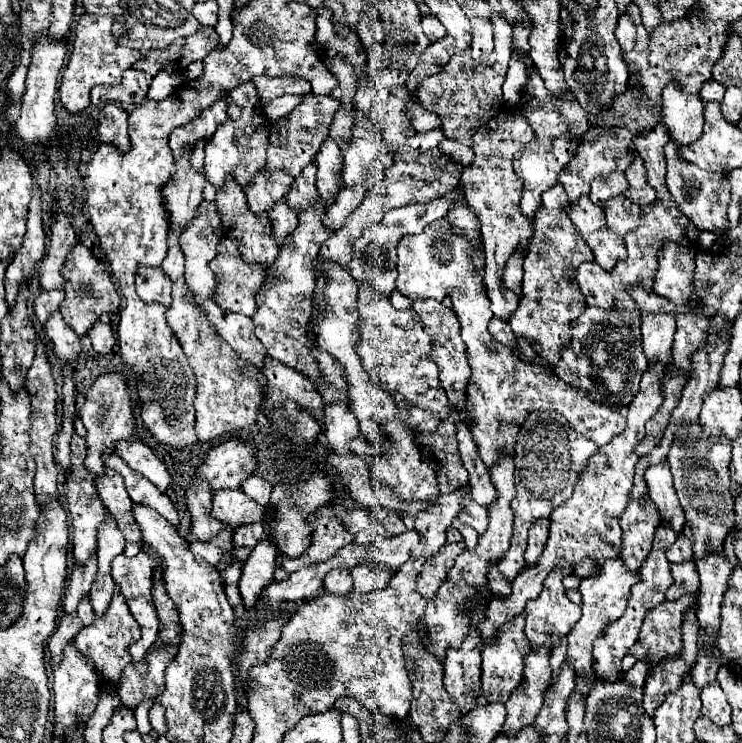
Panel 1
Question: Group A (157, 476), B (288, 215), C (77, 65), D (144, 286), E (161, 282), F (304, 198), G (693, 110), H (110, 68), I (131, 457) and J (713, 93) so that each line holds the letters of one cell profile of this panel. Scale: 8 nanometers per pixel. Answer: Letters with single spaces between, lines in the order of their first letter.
A I
B
C H
D E
F
G
J

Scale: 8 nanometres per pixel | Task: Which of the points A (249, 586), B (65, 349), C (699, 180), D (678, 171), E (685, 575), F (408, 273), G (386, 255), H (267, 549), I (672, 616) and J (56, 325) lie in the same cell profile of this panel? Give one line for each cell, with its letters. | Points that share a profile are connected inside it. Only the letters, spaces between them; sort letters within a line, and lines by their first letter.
A H
B J
C D
E
F
G
I

